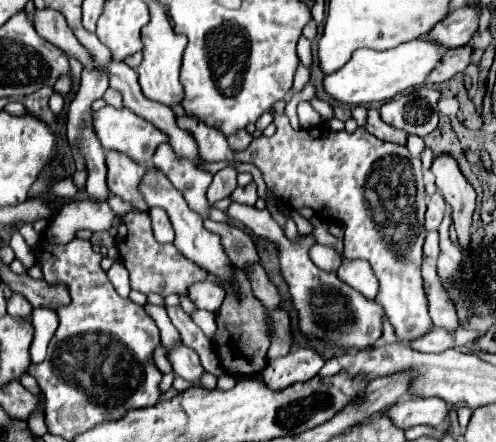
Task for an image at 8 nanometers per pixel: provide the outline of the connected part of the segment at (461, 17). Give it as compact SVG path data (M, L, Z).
M464 6L460 10L450 12L450 16L446 16L446 20L442 20L442 24L434 26L434 32L426 34L430 36L430 40L438 40L442 42L446 48L458 48L468 44L478 32L478 16L480 16L480 8L478 6Z

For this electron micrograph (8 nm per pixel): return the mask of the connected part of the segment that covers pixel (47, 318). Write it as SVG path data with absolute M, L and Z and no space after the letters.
M34 308L32 324L34 324L34 342L30 346L32 362L42 362L46 358L46 346L58 328L58 314L54 314L54 310L50 310L50 308L48 310Z

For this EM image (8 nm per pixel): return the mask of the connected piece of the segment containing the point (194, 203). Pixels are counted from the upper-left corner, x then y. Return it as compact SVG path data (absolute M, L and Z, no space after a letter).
M160 144L158 152L152 160L170 182L184 194L188 206L202 216L202 220L210 218L210 204L206 198L206 190L212 182L212 174L200 170L196 164L192 164L188 158L176 156L170 144Z

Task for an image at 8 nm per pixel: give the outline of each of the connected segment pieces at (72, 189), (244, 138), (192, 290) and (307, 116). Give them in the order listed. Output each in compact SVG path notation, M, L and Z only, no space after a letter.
M60 180L56 184L50 186L50 190L60 196L60 198L76 198L76 192L78 192L78 186L74 184L74 180Z
M242 130L242 132L238 132L238 136L230 136L228 144L230 144L230 150L240 152L240 150L246 150L252 140L254 140L254 138L252 138L246 130Z
M202 280L202 282L196 282L188 288L188 296L196 304L196 308L214 312L220 308L226 292L220 284L212 282L212 280Z
M300 102L300 104L298 104L298 118L300 118L300 126L302 126L302 128L320 126L320 124L324 122L324 118L322 118L308 102Z

